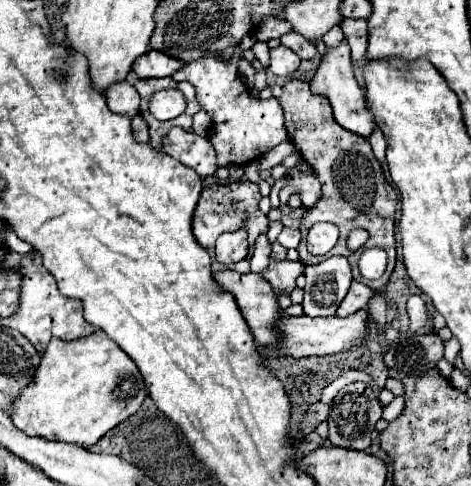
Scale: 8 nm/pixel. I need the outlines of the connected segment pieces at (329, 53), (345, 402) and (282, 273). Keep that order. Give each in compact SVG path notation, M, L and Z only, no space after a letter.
M343 39L337 47L329 47L321 61L319 61L319 67L315 71L315 75L309 79L309 87L311 87L311 93L315 95L325 95L333 107L333 115L335 115L335 121L345 127L347 131L353 131L353 133L359 133L363 137L369 137L369 133L373 131L373 115L367 111L367 103L365 103L365 95L353 75L353 67L351 67L351 59L349 59L349 45L347 45L347 39Z
M351 383L343 387L331 403L331 413L327 419L329 443L335 447L365 451L371 445L371 433L375 429L375 423L381 419L381 413L383 413L383 407L367 383Z
M269 261L267 269L263 271L263 277L273 285L275 293L291 293L295 289L295 279L305 271L305 265L299 261Z

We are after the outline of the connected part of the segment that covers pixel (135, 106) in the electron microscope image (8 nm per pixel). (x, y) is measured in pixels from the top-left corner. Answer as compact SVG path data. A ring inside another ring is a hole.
M129 81L109 87L109 93L105 97L107 97L107 105L113 113L123 113L127 117L133 117L139 111L139 95L135 93L135 89Z

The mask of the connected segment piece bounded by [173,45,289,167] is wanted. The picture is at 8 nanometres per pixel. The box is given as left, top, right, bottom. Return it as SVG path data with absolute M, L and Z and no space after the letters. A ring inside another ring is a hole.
M235 45L229 59L223 55L207 55L193 63L185 63L181 71L173 75L177 81L189 81L197 91L197 101L213 119L213 131L209 135L215 151L219 167L227 165L245 165L253 159L259 159L279 143L289 141L289 133L285 133L285 117L281 103L271 97L267 101L257 99L249 93L247 85L239 75L239 59L241 47Z

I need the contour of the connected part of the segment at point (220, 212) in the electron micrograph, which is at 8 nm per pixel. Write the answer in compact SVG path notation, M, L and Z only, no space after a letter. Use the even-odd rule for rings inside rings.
M235 181L235 183L213 183L203 187L199 205L195 209L193 219L193 235L195 239L209 251L211 257L215 257L215 239L225 231L237 231L245 229L249 235L249 255L255 249L255 241L259 235L267 233L269 219L259 209L261 193L257 183L251 181Z

